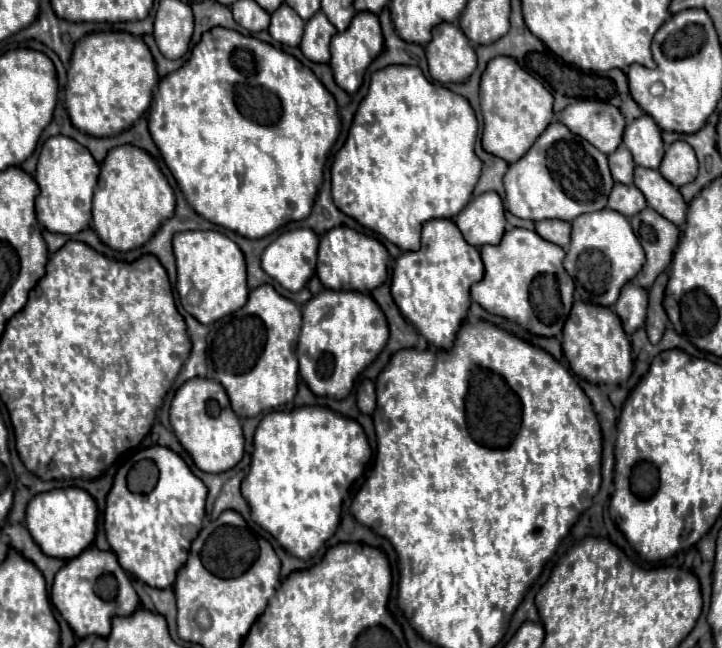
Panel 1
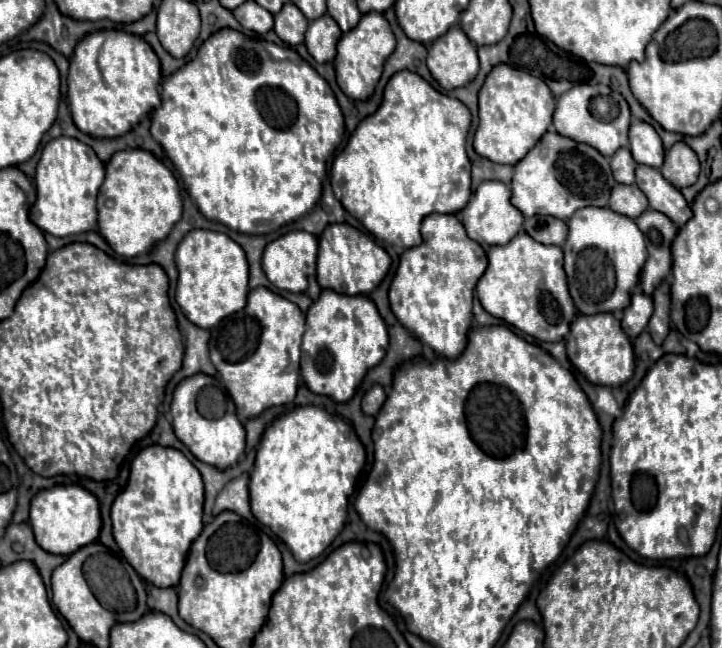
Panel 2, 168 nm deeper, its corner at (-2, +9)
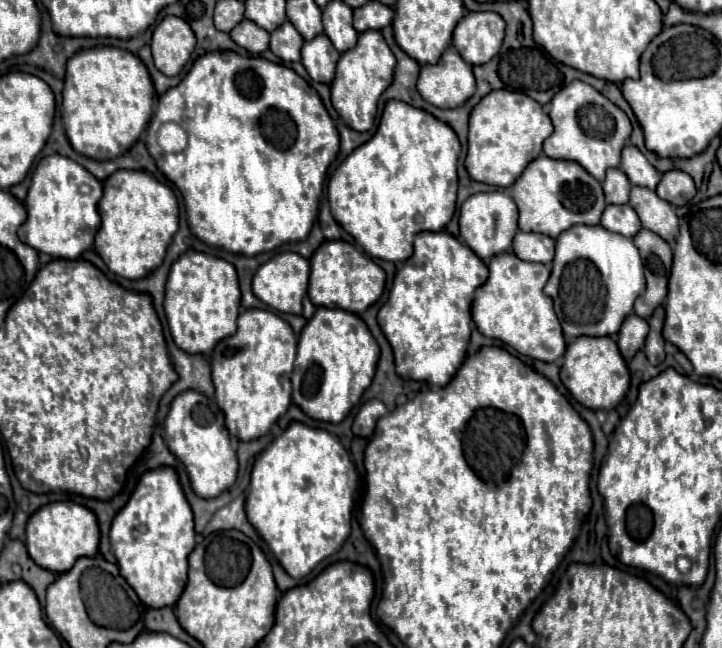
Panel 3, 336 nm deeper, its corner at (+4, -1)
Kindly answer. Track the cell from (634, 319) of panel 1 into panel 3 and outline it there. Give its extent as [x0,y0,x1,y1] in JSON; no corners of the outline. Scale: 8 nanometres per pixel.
[617,314,649,360]

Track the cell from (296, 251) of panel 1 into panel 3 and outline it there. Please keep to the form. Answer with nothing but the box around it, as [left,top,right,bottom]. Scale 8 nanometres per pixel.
[253,252,309,314]

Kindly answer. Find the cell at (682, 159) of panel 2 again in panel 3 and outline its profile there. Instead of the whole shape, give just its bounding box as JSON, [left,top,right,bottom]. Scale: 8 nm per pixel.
[657,170,695,206]

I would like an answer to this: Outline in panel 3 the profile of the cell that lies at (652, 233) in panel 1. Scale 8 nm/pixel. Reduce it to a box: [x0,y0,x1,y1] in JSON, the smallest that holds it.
[633,230,671,318]

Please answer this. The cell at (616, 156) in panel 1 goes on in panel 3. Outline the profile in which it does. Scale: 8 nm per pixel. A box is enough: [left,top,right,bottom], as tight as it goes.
[603,168,631,204]

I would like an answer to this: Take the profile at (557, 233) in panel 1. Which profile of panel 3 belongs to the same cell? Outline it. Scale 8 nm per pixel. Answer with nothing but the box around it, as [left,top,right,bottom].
[513,230,555,266]

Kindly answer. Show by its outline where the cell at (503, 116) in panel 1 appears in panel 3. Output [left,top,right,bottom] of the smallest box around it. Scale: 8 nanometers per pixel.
[465,90,551,188]

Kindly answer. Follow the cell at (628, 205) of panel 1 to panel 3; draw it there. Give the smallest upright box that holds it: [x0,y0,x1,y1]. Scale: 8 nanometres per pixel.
[601,204,641,238]

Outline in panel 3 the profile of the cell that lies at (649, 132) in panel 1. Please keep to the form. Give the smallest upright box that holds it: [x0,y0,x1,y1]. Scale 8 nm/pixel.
[621,144,661,190]

